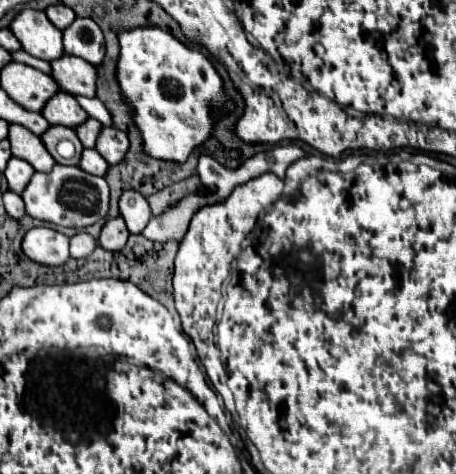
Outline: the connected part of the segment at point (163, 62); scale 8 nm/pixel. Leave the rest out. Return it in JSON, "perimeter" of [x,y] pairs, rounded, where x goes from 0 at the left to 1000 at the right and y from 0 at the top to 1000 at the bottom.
{"perimeter":[[[355,59],[263,68],[259,173],[276,215],[294,232],[294,257],[311,278],[320,325],[355,338],[404,342],[421,312],[443,304],[461,283],[461,228],[513,228],[487,198],[487,165],[465,131]]]}

